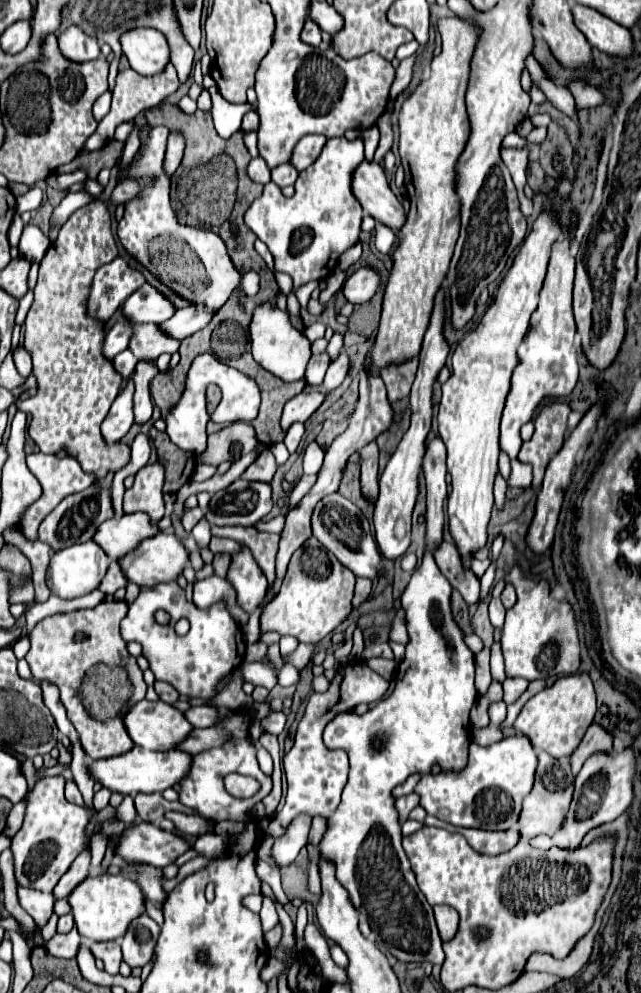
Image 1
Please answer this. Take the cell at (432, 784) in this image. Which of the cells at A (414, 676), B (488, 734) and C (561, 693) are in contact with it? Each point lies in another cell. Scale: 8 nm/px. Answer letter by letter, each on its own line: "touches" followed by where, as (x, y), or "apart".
A: touches (464, 765)
B: touches (487, 745)
C: touches (530, 741)

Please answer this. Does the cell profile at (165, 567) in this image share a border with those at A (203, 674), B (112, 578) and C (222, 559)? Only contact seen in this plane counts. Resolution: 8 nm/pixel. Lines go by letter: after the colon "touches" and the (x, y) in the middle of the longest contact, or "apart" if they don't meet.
A: touches (158, 584)
B: touches (122, 571)
C: apart

